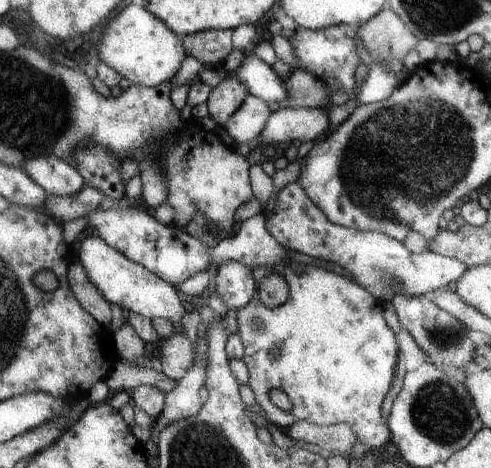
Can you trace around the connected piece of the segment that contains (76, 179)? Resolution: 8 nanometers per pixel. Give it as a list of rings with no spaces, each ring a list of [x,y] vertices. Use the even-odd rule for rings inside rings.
[[[55,156],[31,158],[20,169],[51,196],[69,196],[84,187],[76,168]]]

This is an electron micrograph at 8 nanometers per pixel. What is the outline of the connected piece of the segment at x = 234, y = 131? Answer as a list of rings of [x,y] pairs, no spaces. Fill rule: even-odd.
[[[248,94],[241,102],[241,106],[227,118],[223,128],[234,143],[251,144],[253,139],[259,135],[261,128],[265,126],[269,114],[271,111],[266,102]]]

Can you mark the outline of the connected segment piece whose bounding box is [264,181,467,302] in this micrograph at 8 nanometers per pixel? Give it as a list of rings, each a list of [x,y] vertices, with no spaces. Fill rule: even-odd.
[[[296,181],[279,189],[273,211],[264,218],[264,225],[279,246],[341,267],[352,276],[355,284],[381,302],[390,302],[397,295],[417,296],[445,287],[449,282],[461,278],[467,268],[463,262],[431,252],[428,248],[413,254],[402,241],[381,232],[351,230],[347,226],[329,222]]]

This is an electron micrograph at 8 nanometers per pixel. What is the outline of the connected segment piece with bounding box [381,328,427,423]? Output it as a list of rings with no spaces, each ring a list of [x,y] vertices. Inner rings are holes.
[[[405,328],[394,332],[394,336],[397,344],[397,362],[393,371],[391,388],[387,390],[387,394],[383,396],[381,401],[381,416],[383,416],[385,423],[389,417],[392,401],[401,389],[404,374],[417,368],[423,361],[427,361],[427,355],[417,346]]]

